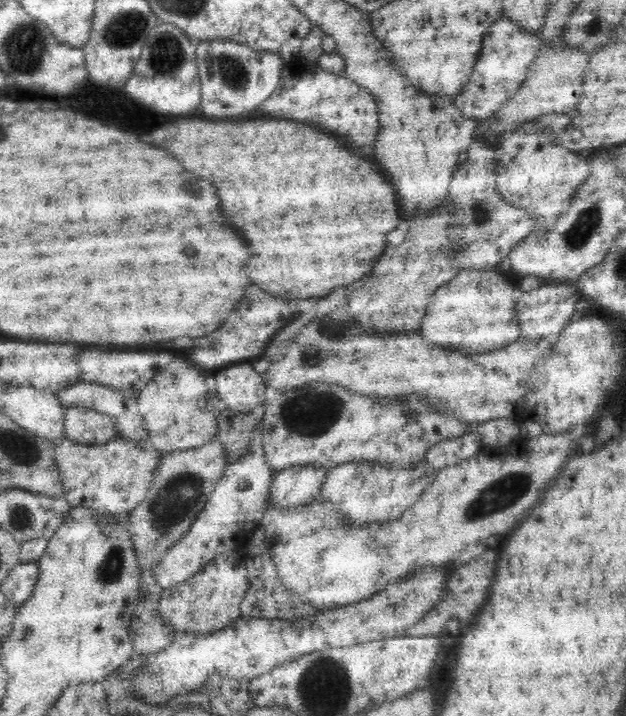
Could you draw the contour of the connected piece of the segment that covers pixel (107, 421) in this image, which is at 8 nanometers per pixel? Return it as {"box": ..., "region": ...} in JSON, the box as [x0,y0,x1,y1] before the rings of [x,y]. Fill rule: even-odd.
{"box":[64,408,117,445],"region":[[[66,408],[64,434],[78,444],[103,445],[117,438],[112,417],[94,409]]]}

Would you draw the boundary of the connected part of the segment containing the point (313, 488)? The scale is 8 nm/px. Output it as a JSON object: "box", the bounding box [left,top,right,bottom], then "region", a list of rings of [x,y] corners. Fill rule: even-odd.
{"box":[270,465,326,510],"region":[[[292,465],[274,473],[270,498],[279,510],[296,510],[319,496],[326,470]]]}

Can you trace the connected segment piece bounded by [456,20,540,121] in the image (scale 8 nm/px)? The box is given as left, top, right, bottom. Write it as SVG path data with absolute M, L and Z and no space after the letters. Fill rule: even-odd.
M498 20L490 32L484 38L480 60L470 76L470 82L464 86L464 90L456 96L456 106L462 110L462 114L469 119L479 121L492 119L502 104L514 96L514 92L520 89L528 74L528 66L532 64L534 54L540 44L537 35L530 35L518 24L510 20ZM538 40L538 42L536 42Z

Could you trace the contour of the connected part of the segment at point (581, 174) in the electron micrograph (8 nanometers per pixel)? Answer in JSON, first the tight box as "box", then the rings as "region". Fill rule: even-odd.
{"box":[495,121,590,231],"region":[[[528,121],[514,129],[512,136],[502,138],[502,144],[498,144],[495,149],[495,174],[498,174],[497,191],[508,204],[535,215],[538,220],[538,224],[534,228],[536,231],[545,229],[566,212],[574,193],[590,174],[589,158],[588,160],[578,158],[574,151],[566,150],[558,144],[552,144],[550,137],[544,134],[545,130],[546,128],[540,128],[540,124],[537,122]]]}

